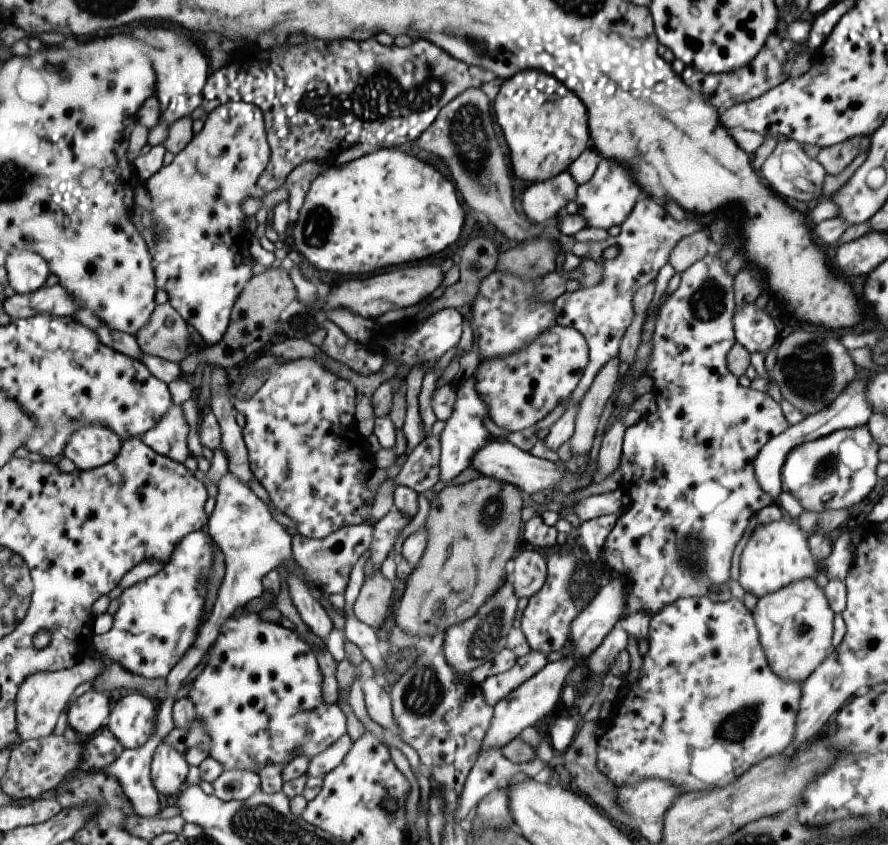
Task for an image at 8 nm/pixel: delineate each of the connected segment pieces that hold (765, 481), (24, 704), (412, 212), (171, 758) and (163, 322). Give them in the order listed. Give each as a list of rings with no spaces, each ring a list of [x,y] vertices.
[[[857,367],[855,376],[851,380],[851,384],[847,384],[839,396],[833,400],[833,404],[829,404],[825,410],[816,412],[811,416],[804,417],[801,422],[788,426],[783,432],[780,432],[775,438],[769,439],[762,447],[757,456],[753,459],[753,474],[759,488],[764,494],[771,496],[773,503],[776,503],[777,496],[781,492],[781,467],[783,466],[785,457],[791,449],[795,449],[800,444],[817,440],[822,436],[827,436],[841,429],[857,428],[866,424],[871,412],[869,402],[865,400],[865,392],[867,392],[867,380],[869,380],[869,371],[865,368]]]
[[[86,652],[81,662],[71,668],[55,672],[35,672],[35,674],[27,676],[21,682],[15,699],[15,732],[20,740],[41,740],[41,738],[51,735],[59,714],[66,710],[71,692],[79,684],[85,682],[91,684],[103,672],[103,668],[105,666],[99,660],[97,653]]]
[[[376,148],[371,149],[365,155],[361,155],[358,159],[345,162],[345,164],[325,164],[321,174],[316,173],[315,180],[309,185],[303,204],[299,209],[297,220],[290,225],[288,233],[292,238],[290,243],[294,244],[297,248],[296,251],[303,256],[303,261],[305,260],[309,266],[313,266],[315,270],[333,272],[337,276],[361,276],[361,274],[371,274],[371,272],[383,270],[387,266],[406,266],[415,262],[415,260],[427,258],[427,256],[437,254],[451,246],[461,232],[461,222],[463,222],[461,206],[463,204],[457,199],[456,188],[453,188],[453,184],[449,180],[445,180],[437,170],[433,170],[431,166],[419,162],[417,158],[413,158],[413,156],[409,156],[405,152],[399,152],[399,150],[379,150],[379,148]]]
[[[161,741],[155,748],[150,762],[149,778],[157,793],[169,798],[178,794],[185,785],[188,764],[184,756]]]
[[[168,302],[156,305],[148,323],[134,337],[141,353],[177,364],[191,343],[186,322]]]

